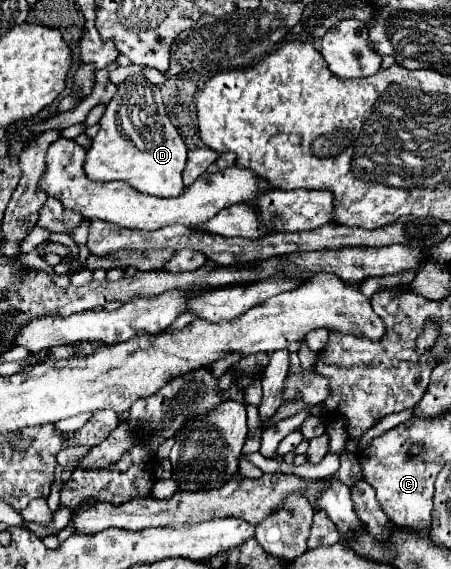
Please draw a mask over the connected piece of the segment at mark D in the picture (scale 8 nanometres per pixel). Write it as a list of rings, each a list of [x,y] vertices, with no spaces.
[[[131,74],[127,76],[119,86],[113,96],[113,100],[107,104],[107,110],[103,112],[99,120],[99,132],[93,138],[91,148],[87,150],[85,156],[85,174],[89,180],[97,182],[113,182],[113,180],[123,180],[131,188],[151,194],[161,198],[177,197],[183,192],[183,182],[181,182],[181,172],[187,162],[187,146],[183,138],[179,136],[177,128],[171,124],[165,112],[165,104],[159,92],[159,86],[151,84],[143,74]]]

